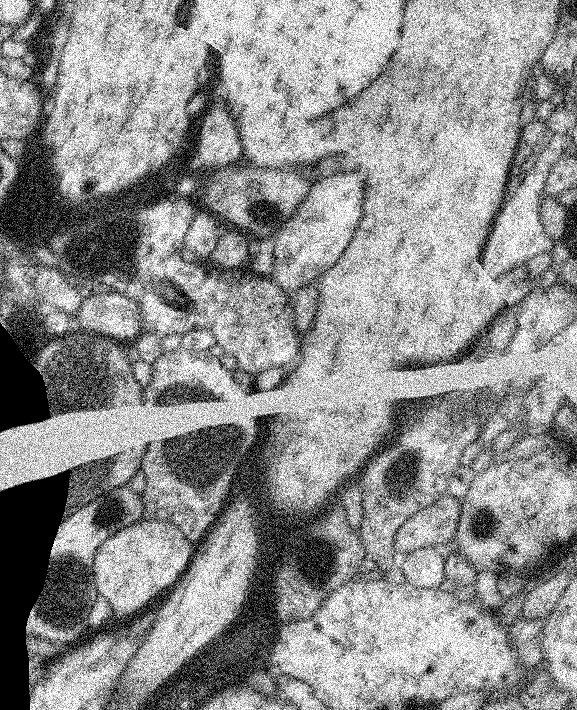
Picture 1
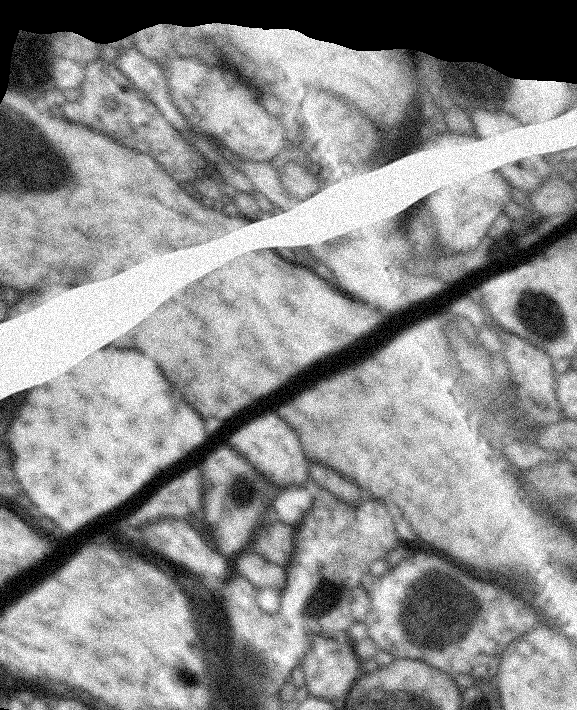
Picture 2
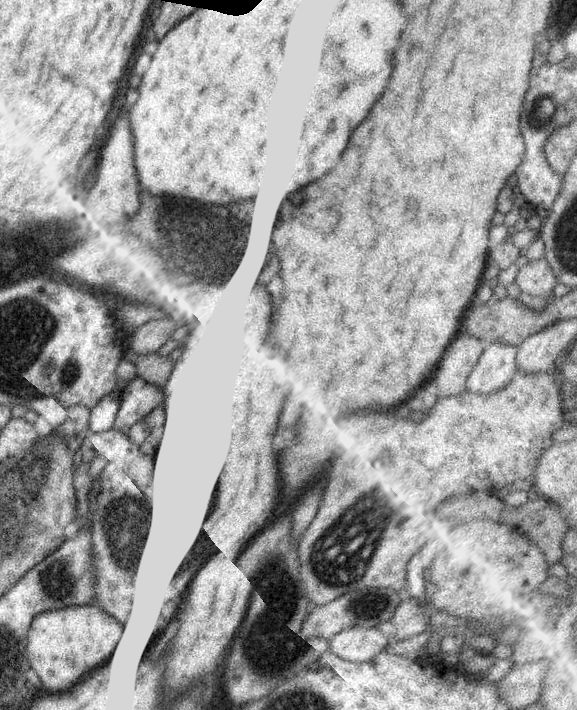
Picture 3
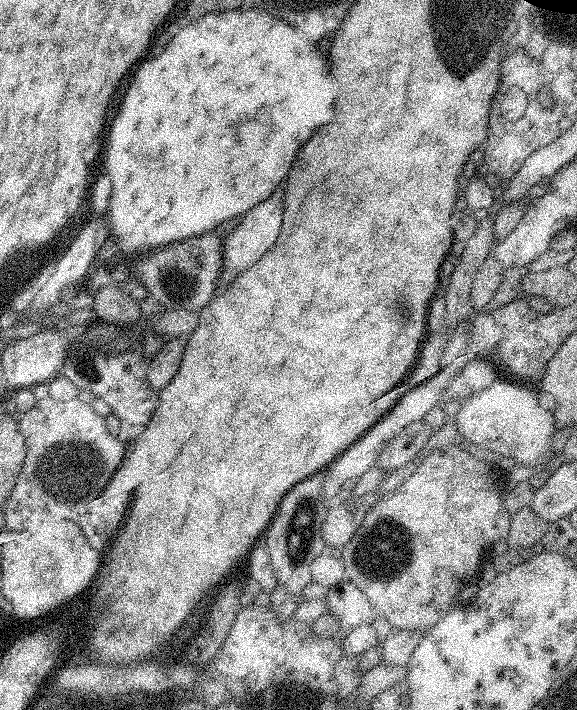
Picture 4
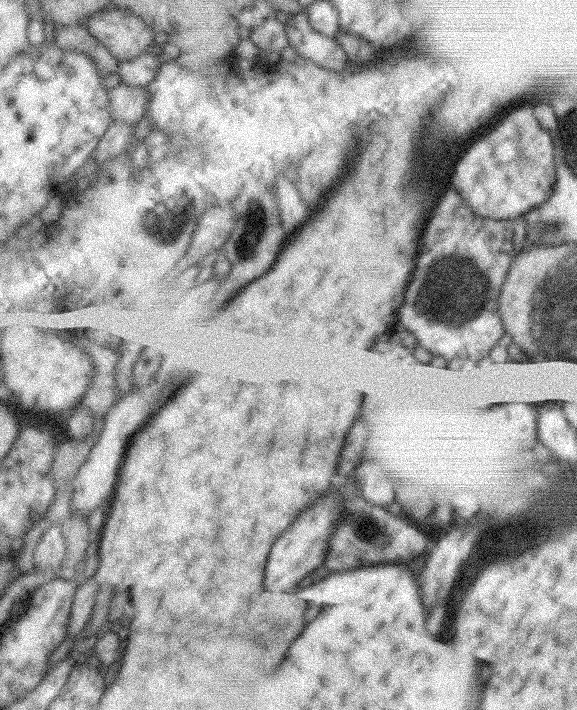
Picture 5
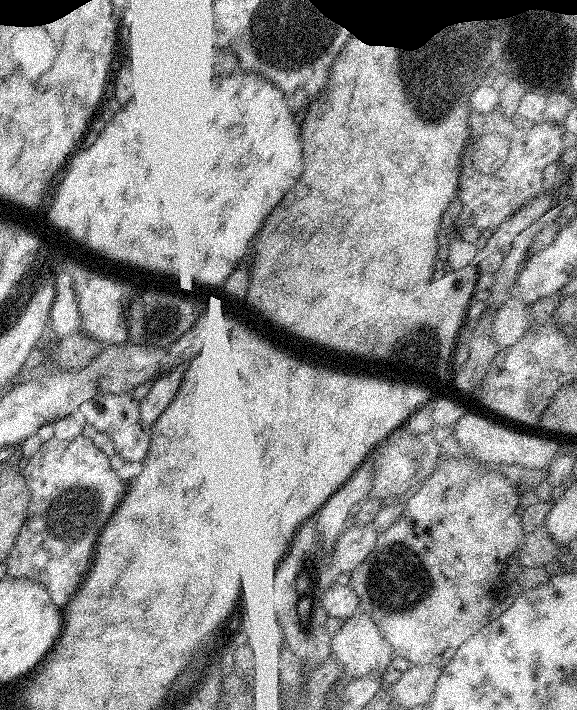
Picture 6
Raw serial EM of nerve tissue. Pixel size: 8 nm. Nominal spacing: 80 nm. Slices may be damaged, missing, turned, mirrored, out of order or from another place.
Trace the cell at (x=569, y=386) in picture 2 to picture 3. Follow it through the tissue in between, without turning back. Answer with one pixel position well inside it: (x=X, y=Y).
(x=361, y=644)

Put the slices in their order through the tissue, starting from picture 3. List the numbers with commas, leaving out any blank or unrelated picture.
3, 1, 2, 5, 4, 6

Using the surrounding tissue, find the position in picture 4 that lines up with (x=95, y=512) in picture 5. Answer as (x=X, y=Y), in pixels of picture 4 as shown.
(x=439, y=307)

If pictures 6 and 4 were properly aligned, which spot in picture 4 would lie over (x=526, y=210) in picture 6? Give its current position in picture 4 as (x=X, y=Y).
(x=543, y=161)

